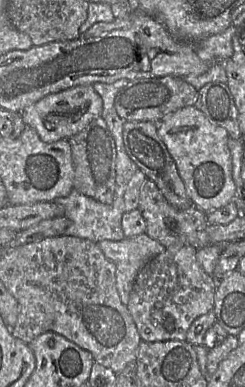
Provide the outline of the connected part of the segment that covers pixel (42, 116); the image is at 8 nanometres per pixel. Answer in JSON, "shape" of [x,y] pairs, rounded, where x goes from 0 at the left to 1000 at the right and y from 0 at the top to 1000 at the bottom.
{"shape":[[[335,220],[192,245],[106,276],[82,297],[102,323],[143,333],[176,367],[216,370],[253,359],[278,362],[331,341],[367,315],[412,300],[416,279],[416,253],[380,220]]]}

